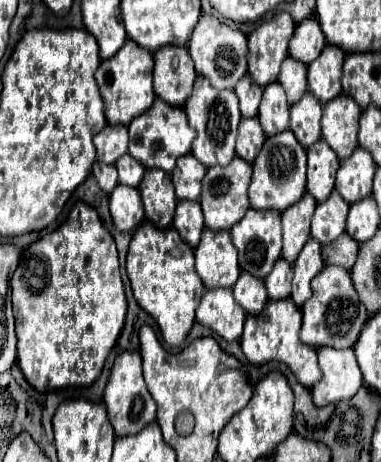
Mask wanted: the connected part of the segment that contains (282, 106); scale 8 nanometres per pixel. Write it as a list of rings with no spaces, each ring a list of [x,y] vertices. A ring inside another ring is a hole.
[[[277,81],[263,89],[263,101],[259,105],[257,117],[267,137],[289,127],[289,103],[285,99],[283,87]]]

